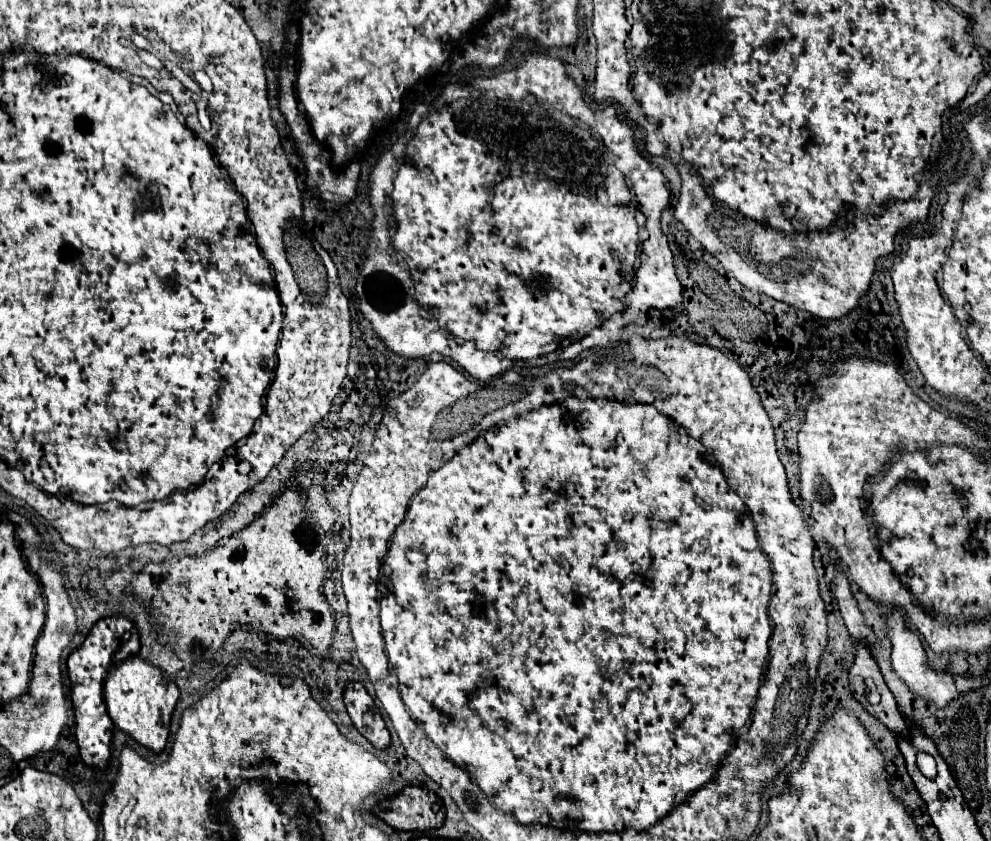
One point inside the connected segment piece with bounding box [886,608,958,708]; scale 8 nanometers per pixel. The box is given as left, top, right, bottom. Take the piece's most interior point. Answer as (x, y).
(909, 660)

